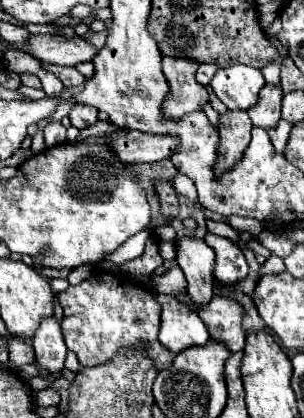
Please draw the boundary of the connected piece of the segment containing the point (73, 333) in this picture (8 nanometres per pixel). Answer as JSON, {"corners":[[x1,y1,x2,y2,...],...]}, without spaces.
{"corners":[[95,272,79,286,69,286,67,290,59,292,57,300,65,310,65,318,61,322,65,344,77,354,81,366,103,364,113,358,117,350,133,348,143,340,147,344,149,356,153,356,153,362,159,370,169,368,169,364,173,362,175,356,157,340,161,306,153,300,153,294,149,294,147,288,133,286,131,278,117,278,117,274,109,272]]}

